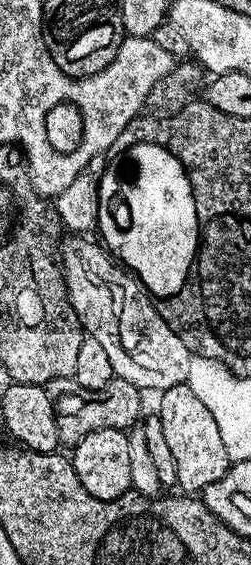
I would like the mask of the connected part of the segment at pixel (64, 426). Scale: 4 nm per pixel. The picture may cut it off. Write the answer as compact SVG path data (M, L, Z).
M113 376L110 384L105 384L103 388L97 390L82 388L82 384L78 384L75 378L56 378L47 383L46 389L54 408L58 436L61 443L65 447L68 445L68 448L75 447L76 443L90 436L90 432L127 431L137 425L142 418L142 413L140 414L142 391L122 378Z

